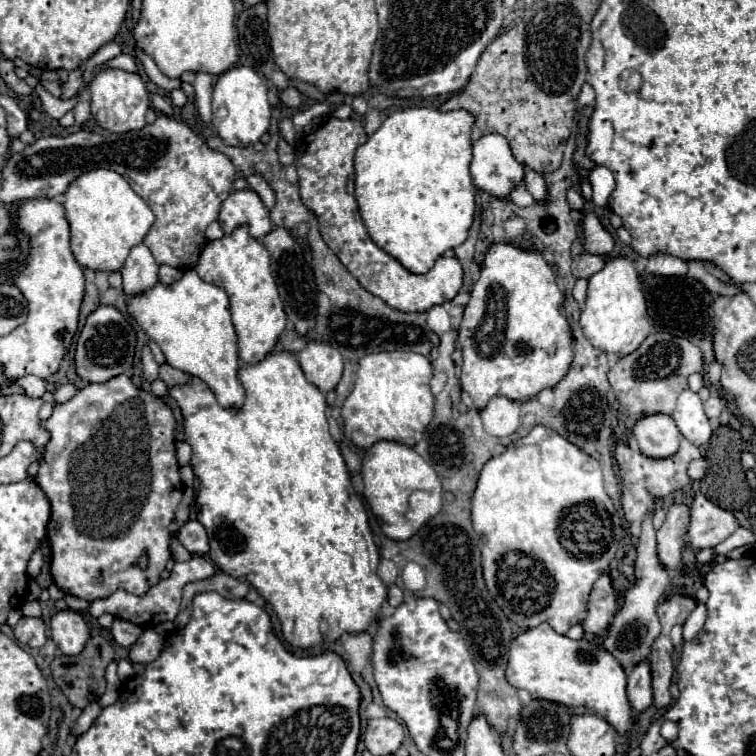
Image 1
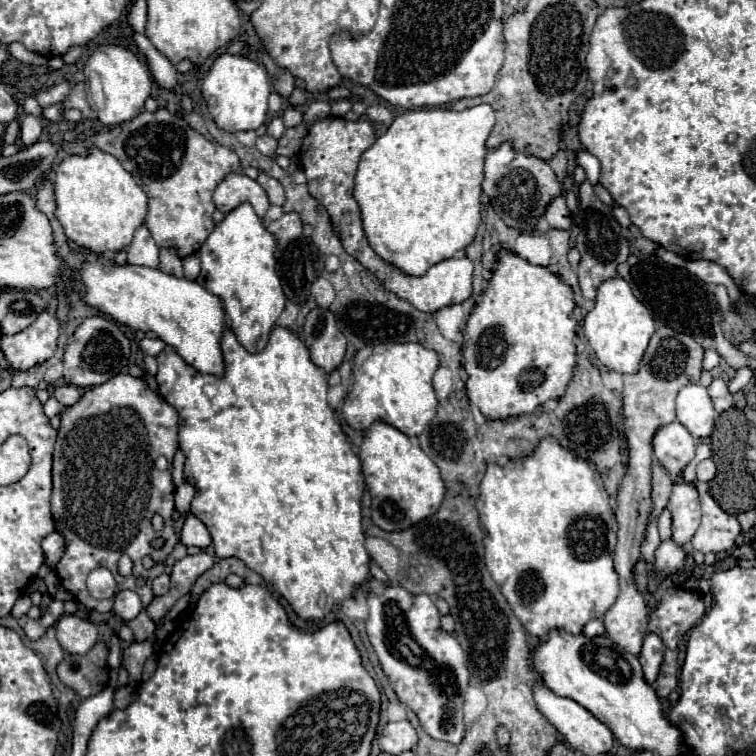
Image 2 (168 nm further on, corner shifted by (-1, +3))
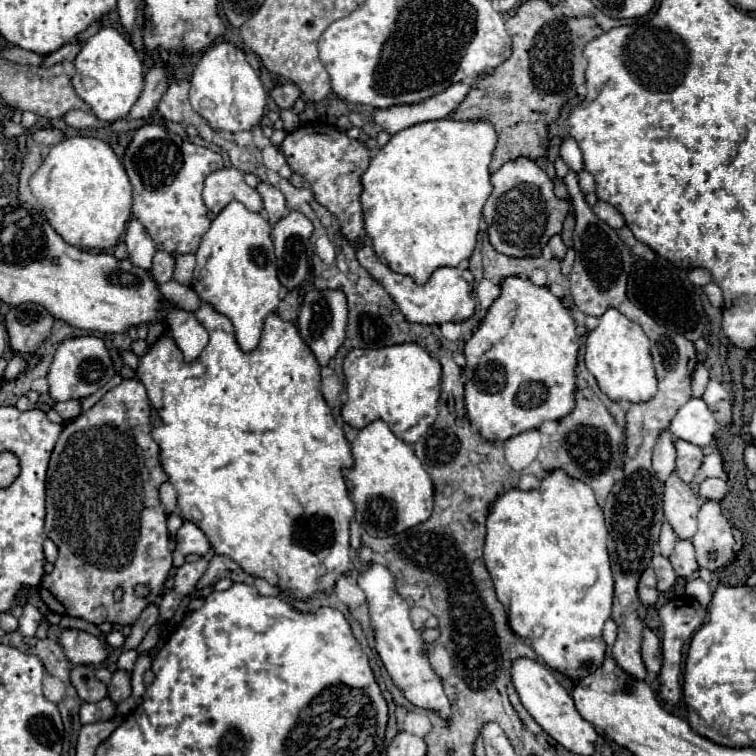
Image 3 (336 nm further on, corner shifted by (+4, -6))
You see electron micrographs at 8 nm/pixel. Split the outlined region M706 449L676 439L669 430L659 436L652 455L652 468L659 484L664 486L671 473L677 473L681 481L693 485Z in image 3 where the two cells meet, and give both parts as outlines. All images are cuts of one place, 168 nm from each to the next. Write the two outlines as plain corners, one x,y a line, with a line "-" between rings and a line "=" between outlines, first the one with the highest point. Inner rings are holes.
669,430
663,431
652,455
652,468
662,487
671,473
674,472
676,466
676,449
674,449
673,440
674,435
=
674,438
673,443
676,449
674,473
677,473
681,481
693,485
695,474
700,469
706,449
683,441
683,439

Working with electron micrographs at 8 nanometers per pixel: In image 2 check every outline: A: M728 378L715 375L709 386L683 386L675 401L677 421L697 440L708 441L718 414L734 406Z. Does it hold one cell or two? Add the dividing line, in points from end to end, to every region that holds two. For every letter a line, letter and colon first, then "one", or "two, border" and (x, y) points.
A: two, border (707, 387), (709, 398), (718, 413)

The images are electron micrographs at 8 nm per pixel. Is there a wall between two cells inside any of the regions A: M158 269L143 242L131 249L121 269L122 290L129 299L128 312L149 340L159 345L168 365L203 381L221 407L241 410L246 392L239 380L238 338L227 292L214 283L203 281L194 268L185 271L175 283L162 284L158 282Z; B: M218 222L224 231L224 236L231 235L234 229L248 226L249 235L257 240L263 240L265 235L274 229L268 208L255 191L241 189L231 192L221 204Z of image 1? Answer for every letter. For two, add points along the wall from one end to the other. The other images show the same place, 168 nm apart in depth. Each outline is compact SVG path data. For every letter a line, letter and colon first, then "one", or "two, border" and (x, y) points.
A: two, border (158, 282), (150, 289), (141, 294), (133, 295), (129, 299)
B: one

